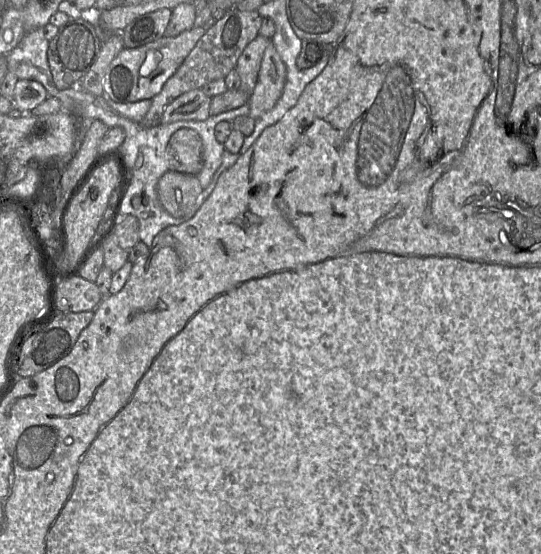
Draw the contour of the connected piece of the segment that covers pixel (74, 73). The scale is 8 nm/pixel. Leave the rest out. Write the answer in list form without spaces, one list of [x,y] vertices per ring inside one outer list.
[[[82,18],[70,19],[65,25],[59,27],[56,36],[49,41],[47,52],[49,68],[56,88],[64,90],[79,86],[80,79],[88,73],[97,60],[103,37],[107,35],[109,34],[99,26],[99,19],[98,24],[93,24]]]

